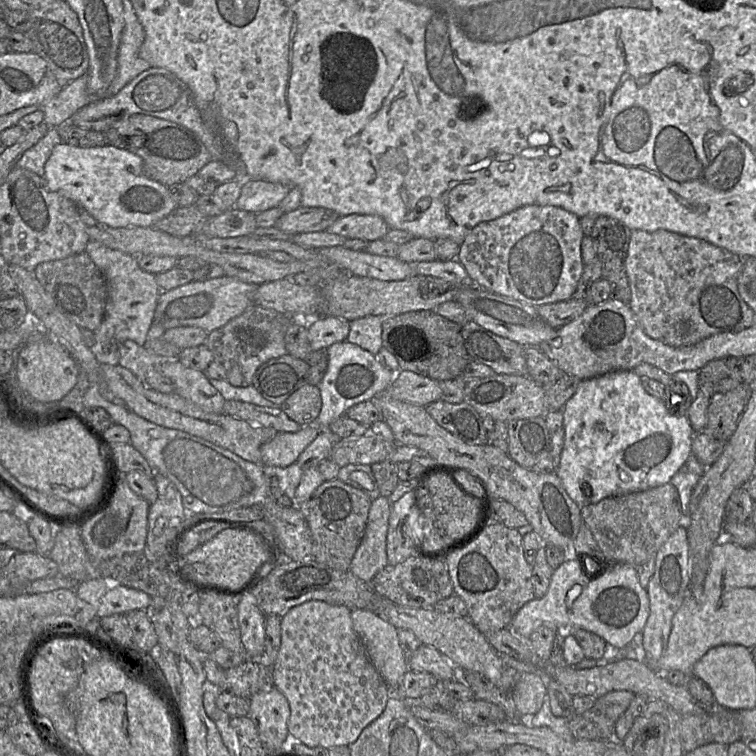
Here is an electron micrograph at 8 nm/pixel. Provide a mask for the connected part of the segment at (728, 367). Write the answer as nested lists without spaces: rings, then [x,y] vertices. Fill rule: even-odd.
[[[726,357],[708,362],[698,371],[698,389],[711,399],[717,393],[732,390],[744,383],[741,365],[745,357]]]

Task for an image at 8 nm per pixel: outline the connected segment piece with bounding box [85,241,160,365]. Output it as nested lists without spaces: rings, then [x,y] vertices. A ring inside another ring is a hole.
[[[89,241],[85,252],[103,273],[108,285],[104,317],[94,331],[95,343],[90,350],[99,364],[117,365],[120,343],[132,340],[143,346],[147,341],[148,330],[154,321],[160,288],[156,276],[141,269],[135,256],[111,249],[96,241]]]

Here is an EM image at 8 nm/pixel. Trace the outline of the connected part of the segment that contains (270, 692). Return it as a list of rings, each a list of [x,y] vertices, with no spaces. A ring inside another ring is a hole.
[[[271,687],[254,694],[249,700],[248,717],[257,728],[259,738],[270,751],[279,751],[288,735],[290,707],[285,696]]]

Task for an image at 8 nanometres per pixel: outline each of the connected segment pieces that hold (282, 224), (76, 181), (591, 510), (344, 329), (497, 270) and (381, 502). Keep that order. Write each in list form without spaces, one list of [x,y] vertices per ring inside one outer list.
[[[299,207],[285,212],[278,219],[275,228],[289,234],[326,231],[340,215],[331,209],[321,207]]]
[[[62,142],[53,148],[45,163],[43,178],[51,191],[63,194],[78,207],[85,209],[100,225],[111,228],[153,227],[156,222],[168,216],[178,205],[169,188],[145,177],[142,167],[143,160],[139,156],[112,145],[80,148]]]
[[[670,483],[644,491],[626,493],[602,499],[596,504],[581,508],[583,523],[591,531],[606,561],[638,566],[650,557],[655,557],[658,549],[668,540],[679,526],[684,526],[683,507],[676,488]]]
[[[319,316],[311,319],[307,328],[311,351],[317,351],[345,341],[350,331],[350,321],[334,316]]]
[[[527,205],[501,217],[497,217],[496,219],[481,222],[475,226],[460,244],[457,259],[465,267],[472,284],[537,308],[545,304],[567,301],[572,298],[578,282],[582,277],[584,268],[584,263],[581,256],[581,242],[583,236],[584,233],[582,232],[580,221],[576,214],[553,205]]]
[[[379,495],[372,500],[362,540],[351,561],[349,571],[370,583],[387,564],[386,538],[391,503]]]

